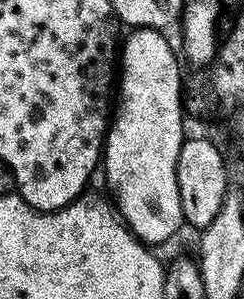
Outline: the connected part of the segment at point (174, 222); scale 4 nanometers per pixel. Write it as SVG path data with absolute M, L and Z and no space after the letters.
M135 27L129 34L130 36L127 39L125 36L120 43L120 78L116 83L116 106L106 129L104 171L106 167L106 183L114 194L112 203L122 222L130 228L134 238L147 245L155 245L154 243L168 242L184 227L180 189L176 185L176 157L180 157L184 138L182 71L178 68L179 56L176 51L174 56L174 51L161 30Z

